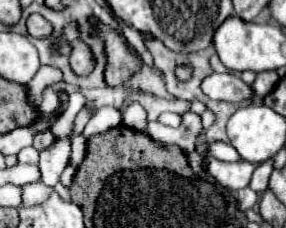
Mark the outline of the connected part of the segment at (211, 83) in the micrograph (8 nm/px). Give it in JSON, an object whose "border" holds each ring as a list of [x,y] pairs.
{"border":[[[213,72],[207,76],[201,84],[203,92],[213,98],[213,100],[225,100],[225,102],[243,102],[243,100],[253,100],[255,92],[247,82],[243,82],[235,74],[219,74]]]}

